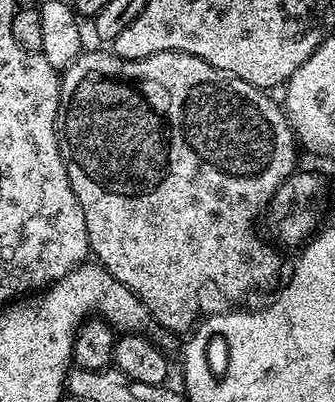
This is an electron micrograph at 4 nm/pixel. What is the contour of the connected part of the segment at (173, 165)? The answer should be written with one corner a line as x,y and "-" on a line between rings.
86,49
61,72
60,86
64,94
58,108
58,148
66,166
68,181
76,193
76,201
80,209
84,209
84,225
88,225
88,241
93,258
149,309
160,326
175,333
189,332
199,322
198,314
201,311
221,312
227,305
241,304
238,302
248,298
253,291
275,286
274,278
282,267
282,259
277,251
279,248
273,242
265,243
258,236
254,222
257,219
259,222
276,189
280,189
282,182
296,171
296,136
290,129
290,120
286,118
279,100
277,103
276,100
269,99
266,96
269,94
263,88
230,75
227,71
216,69
208,65
208,61
183,51
161,51
143,59
122,59
110,49

